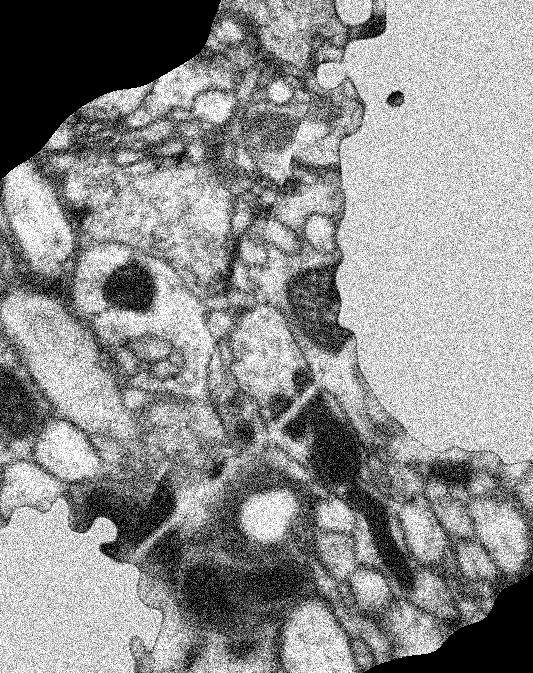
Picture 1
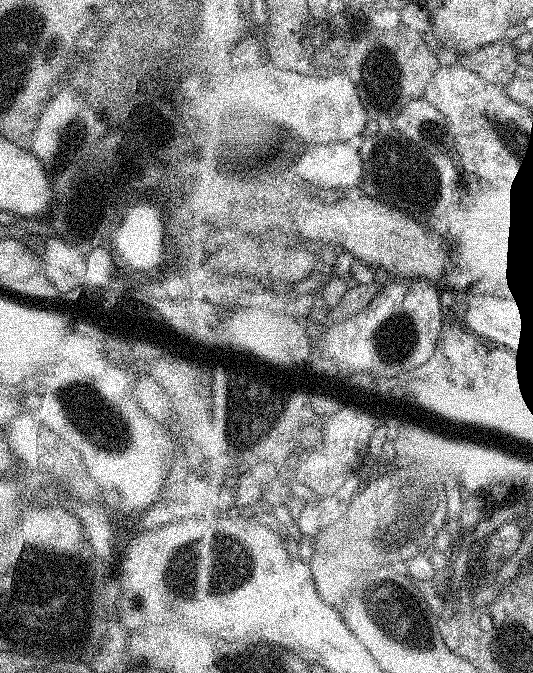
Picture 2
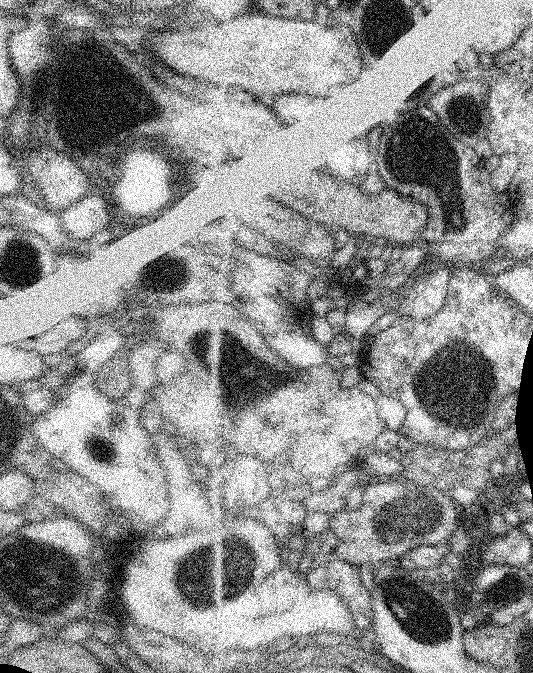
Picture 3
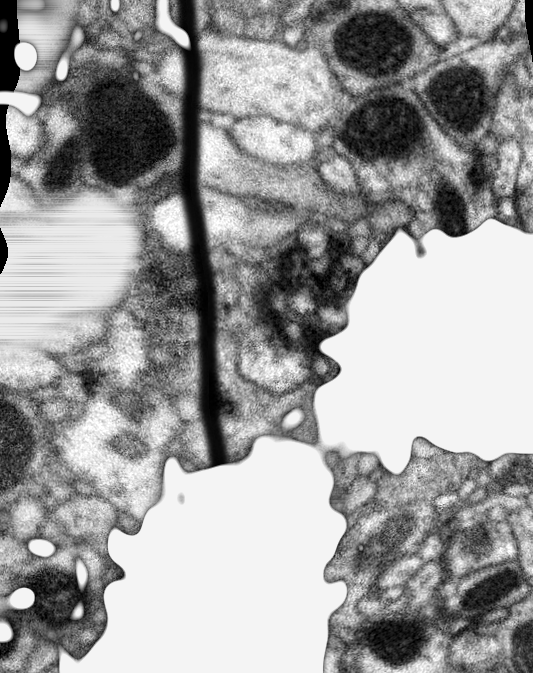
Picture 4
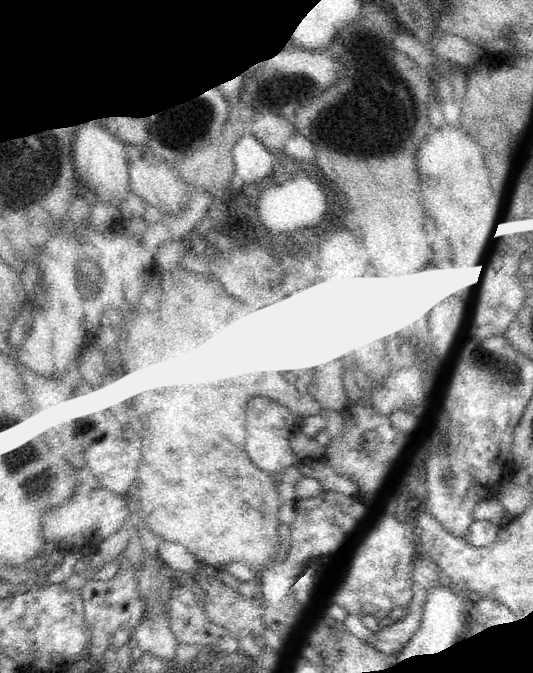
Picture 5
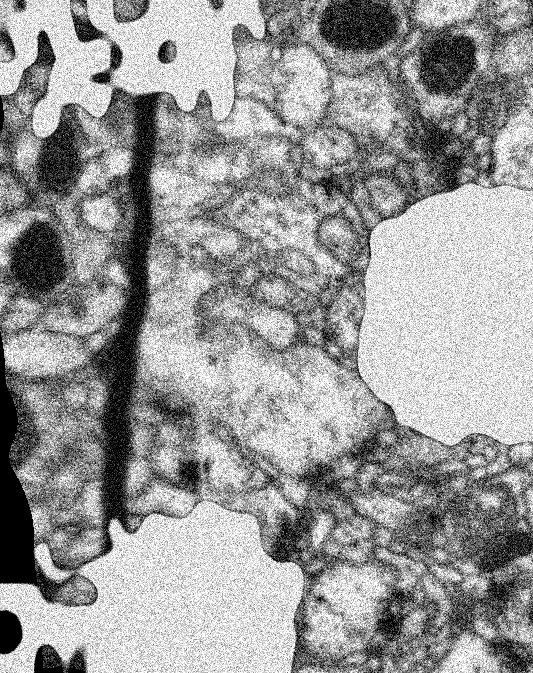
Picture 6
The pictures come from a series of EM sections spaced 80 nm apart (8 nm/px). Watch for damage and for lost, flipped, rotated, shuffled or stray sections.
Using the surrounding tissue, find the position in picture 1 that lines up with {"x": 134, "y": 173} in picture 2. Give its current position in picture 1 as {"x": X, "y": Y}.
{"x": 238, "y": 564}

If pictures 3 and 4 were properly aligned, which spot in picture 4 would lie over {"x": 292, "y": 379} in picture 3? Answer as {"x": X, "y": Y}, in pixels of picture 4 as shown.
{"x": 276, "y": 403}

